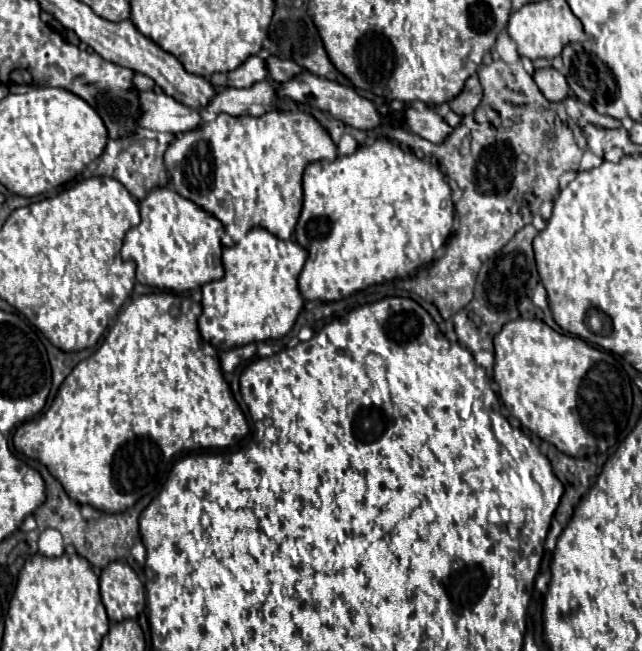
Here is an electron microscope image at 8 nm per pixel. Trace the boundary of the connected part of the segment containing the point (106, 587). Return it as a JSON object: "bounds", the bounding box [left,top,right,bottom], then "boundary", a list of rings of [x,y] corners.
{"bounds":[100,562,144,622],"boundary":[[[110,562],[100,574],[100,596],[110,622],[136,618],[144,604],[144,584],[126,562]]]}

